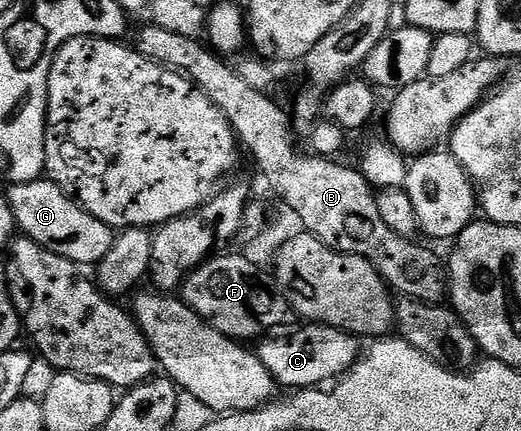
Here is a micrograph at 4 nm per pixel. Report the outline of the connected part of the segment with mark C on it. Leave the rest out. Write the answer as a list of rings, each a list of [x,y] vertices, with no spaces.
[[[310,322],[302,327],[306,328],[300,329],[299,332],[291,331],[289,334],[263,339],[257,345],[256,355],[260,362],[264,362],[264,366],[268,366],[268,374],[272,374],[275,385],[282,387],[283,384],[286,390],[317,388],[329,385],[335,378],[345,376],[360,355],[359,337],[327,324]]]

